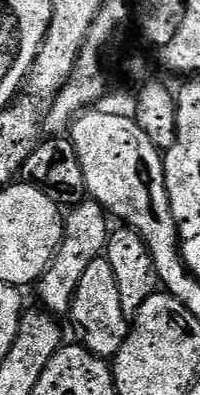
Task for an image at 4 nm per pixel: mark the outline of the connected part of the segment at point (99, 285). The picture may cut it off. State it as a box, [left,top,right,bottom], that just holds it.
[70,257,130,360]

